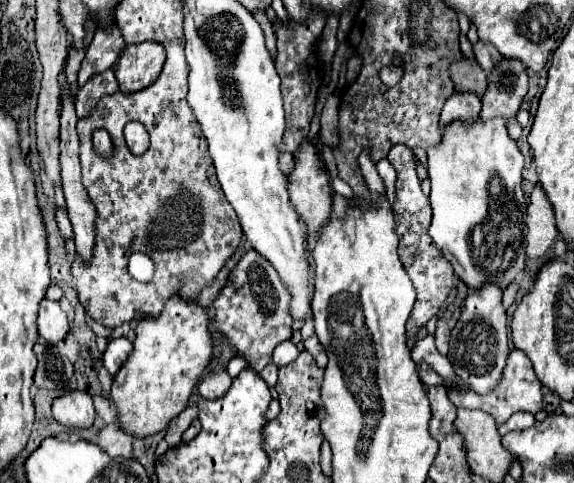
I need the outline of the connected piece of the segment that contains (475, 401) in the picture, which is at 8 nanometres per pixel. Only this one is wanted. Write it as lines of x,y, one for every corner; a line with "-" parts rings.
512,350
508,356
508,366
504,368
504,378
496,384
496,390
488,392
488,394
476,394
472,390
468,392
458,392
452,390
450,392
450,400
458,406
458,408
478,408
488,412
498,424
504,424
512,414
526,410
530,414
536,414
542,410
542,384
538,382
536,374
532,374
532,362
520,352
520,350

